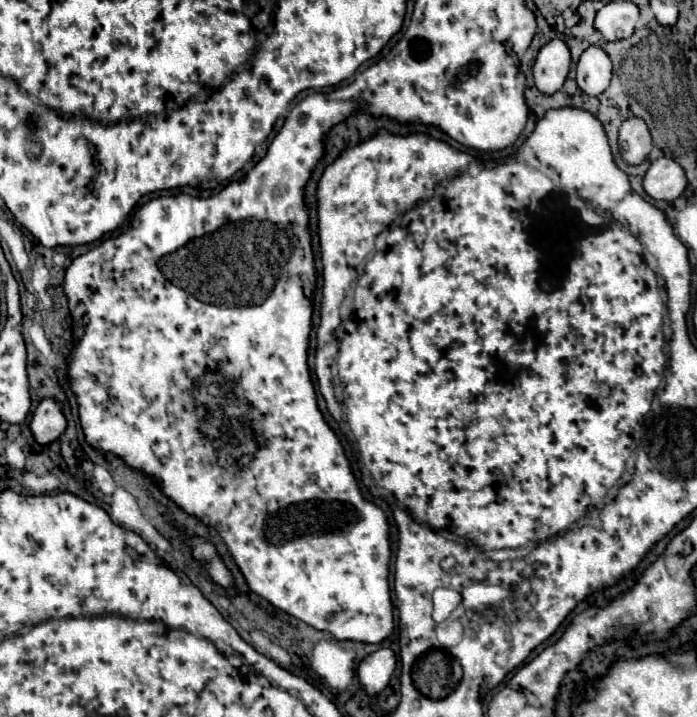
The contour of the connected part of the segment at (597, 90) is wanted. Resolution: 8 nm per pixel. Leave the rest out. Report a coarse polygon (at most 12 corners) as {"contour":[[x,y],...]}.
{"contour":[[590,46],[576,66],[578,86],[602,94],[612,78],[612,60]]}

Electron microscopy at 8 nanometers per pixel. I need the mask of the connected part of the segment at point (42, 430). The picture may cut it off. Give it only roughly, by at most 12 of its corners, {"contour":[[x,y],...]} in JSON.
{"contour":[[54,398],[38,404],[30,430],[38,444],[50,444],[66,430]]}

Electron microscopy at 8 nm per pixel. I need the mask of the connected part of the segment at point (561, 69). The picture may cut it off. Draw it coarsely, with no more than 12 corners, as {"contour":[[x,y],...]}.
{"contour":[[564,40],[544,44],[534,62],[534,82],[544,94],[562,88],[570,70]]}

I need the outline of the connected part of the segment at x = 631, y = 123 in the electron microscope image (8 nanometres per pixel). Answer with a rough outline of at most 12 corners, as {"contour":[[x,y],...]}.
{"contour":[[636,116],[620,126],[620,154],[640,164],[652,148],[646,122]]}

